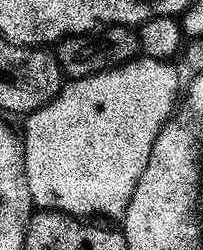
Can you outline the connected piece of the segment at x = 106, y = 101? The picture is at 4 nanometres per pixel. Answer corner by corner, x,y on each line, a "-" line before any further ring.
137,57
128,63
119,63
105,71
94,73
90,77
68,79
60,88
60,92
44,107
29,111
23,120
22,142
24,144
24,168
26,169
26,185
30,185
30,197
37,208
45,211
65,211
68,215
77,217
100,217
96,215
123,216
126,205
130,205
130,197
134,193
134,185
138,185
138,177
142,177
142,169
146,169
146,161
150,161
150,149
154,149
154,141
158,133
169,122
172,106
176,103
176,94
181,94
182,79
172,68
173,64
167,59
145,59

